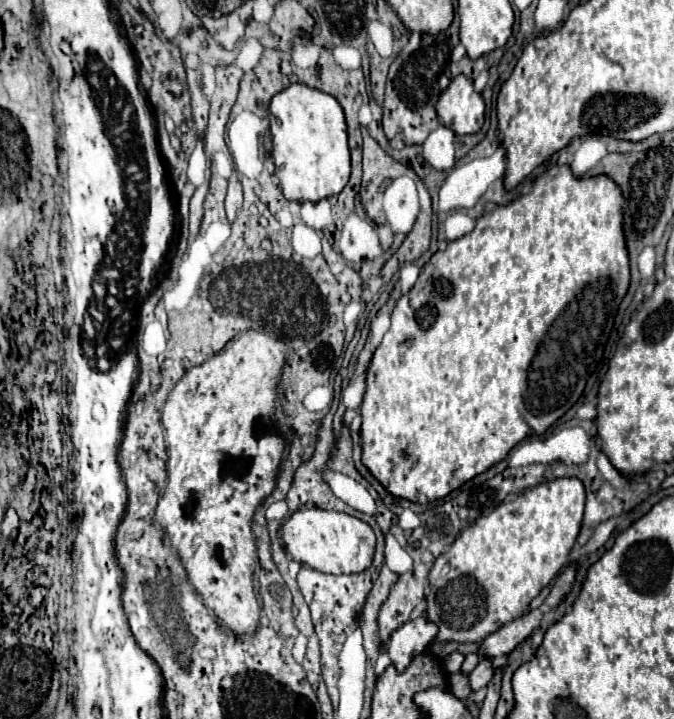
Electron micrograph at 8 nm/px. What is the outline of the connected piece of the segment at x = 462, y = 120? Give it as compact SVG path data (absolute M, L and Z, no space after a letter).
M463 74L455 76L451 80L449 88L439 96L437 116L441 118L441 122L447 128L453 128L455 134L477 134L483 128L483 122L485 122L485 102L483 102L481 94L477 94L473 90L473 80L469 80Z

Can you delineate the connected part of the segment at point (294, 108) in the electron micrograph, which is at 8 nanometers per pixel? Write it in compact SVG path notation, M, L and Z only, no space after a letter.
M291 84L271 100L269 122L275 176L287 200L319 202L337 196L345 188L351 174L347 124L341 104L331 94L305 84Z

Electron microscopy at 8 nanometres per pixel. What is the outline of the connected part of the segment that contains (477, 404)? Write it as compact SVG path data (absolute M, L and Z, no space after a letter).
M553 164L533 186L533 190L525 196L521 196L519 200L513 200L505 206L499 206L497 210L493 210L491 214L485 214L483 218L477 220L475 228L471 234L459 238L459 240L453 240L453 242L447 242L447 248L439 254L433 254L431 260L423 266L421 274L419 274L419 280L417 280L417 286L407 294L407 296L401 296L399 302L395 304L393 308L393 314L391 314L391 328L387 330L387 334L383 336L383 342L377 346L375 354L373 354L373 360L371 360L371 366L369 366L369 372L367 372L367 392L363 396L363 402L361 402L361 446L363 446L363 464L369 468L369 472L387 488L387 492L391 492L393 496L399 496L399 498L405 498L405 500L411 500L411 502L417 502L417 504L427 504L427 502L433 502L437 498L443 498L447 496L451 490L463 486L467 480L471 480L473 476L485 472L487 468L491 468L493 464L501 462L503 458L507 458L507 454L511 452L511 448L515 448L519 442L531 438L531 436L539 436L543 434L553 422L557 422L577 400L579 396L583 394L585 390L585 384L587 384L587 378L591 376L591 372L597 368L597 364L601 362L601 356L603 356L603 348L609 340L609 334L613 330L613 322L615 322L615 314L617 314L617 308L619 304L623 302L625 294L627 294L627 288L629 288L629 252L627 252L627 240L625 240L625 232L623 232L623 204L625 204L625 196L623 196L623 190L621 186L609 178L607 174L599 174L599 176L591 176L591 178L577 178L571 170L571 166L567 164Z

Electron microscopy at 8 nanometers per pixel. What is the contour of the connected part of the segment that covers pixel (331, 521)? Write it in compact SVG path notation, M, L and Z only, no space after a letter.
M301 508L281 526L281 540L293 560L327 574L359 574L371 566L375 534L369 524L341 512Z

